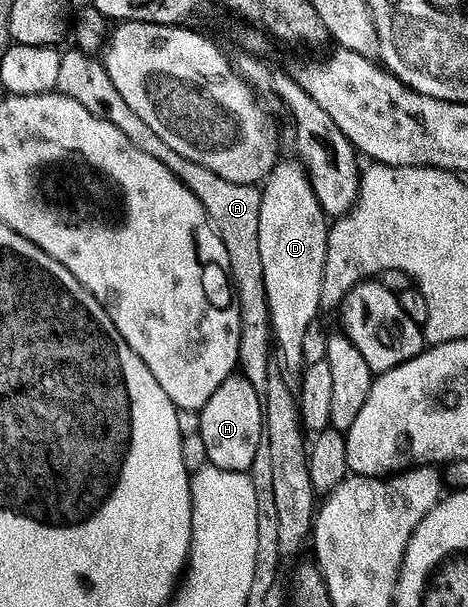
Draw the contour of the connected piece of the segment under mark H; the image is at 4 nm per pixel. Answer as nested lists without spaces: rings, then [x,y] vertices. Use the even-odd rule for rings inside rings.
[[[241,373],[228,376],[220,389],[208,397],[198,412],[198,432],[204,437],[209,466],[245,472],[253,468],[256,449],[264,437],[263,402],[260,392]]]

